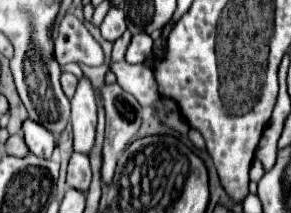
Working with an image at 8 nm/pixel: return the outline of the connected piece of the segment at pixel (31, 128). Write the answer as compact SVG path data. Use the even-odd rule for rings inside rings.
M30 118L24 120L22 132L24 132L24 142L32 154L36 154L40 158L50 158L50 154L56 146L54 136L50 136L50 132L46 132L38 122L32 122Z

